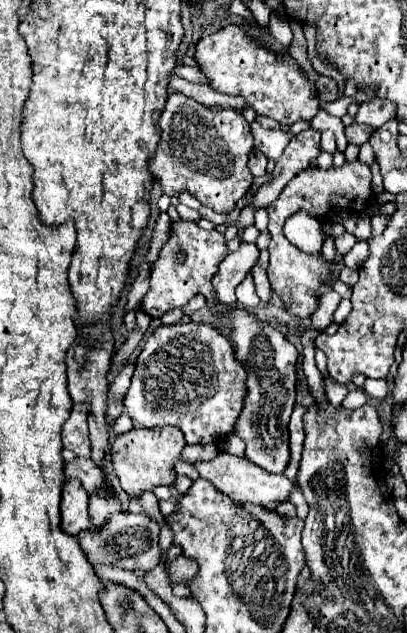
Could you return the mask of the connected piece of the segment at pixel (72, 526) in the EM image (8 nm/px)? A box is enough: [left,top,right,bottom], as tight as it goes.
[60,480,89,536]

